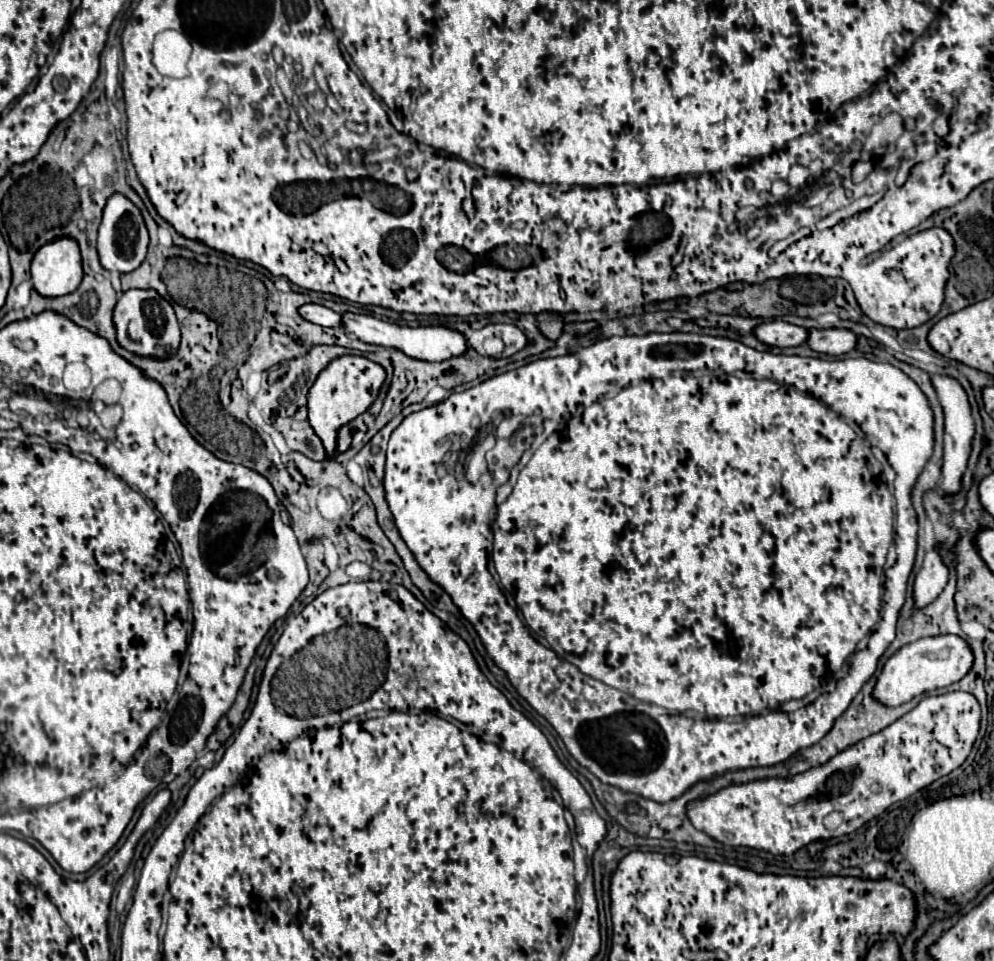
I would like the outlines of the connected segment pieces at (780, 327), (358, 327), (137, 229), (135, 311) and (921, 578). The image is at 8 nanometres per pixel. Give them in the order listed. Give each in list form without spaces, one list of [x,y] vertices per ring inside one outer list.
[[[770,321],[762,323],[754,329],[756,337],[772,347],[798,347],[808,341],[808,331],[798,325],[790,325],[784,321]]]
[[[344,313],[342,315],[344,321],[344,329],[354,333],[360,341],[364,343],[374,343],[374,345],[382,345],[382,347],[390,347],[390,349],[398,349],[404,355],[418,359],[418,361],[428,361],[428,363],[440,363],[458,355],[464,355],[468,349],[468,341],[464,339],[464,335],[456,329],[448,329],[448,327],[402,327],[396,323],[388,323],[388,321],[380,321],[376,317],[370,315],[356,315],[356,313]]]
[[[120,193],[112,195],[104,207],[102,225],[98,231],[98,255],[102,267],[108,271],[132,273],[142,265],[146,257],[146,247],[148,247],[148,231],[140,211],[124,195]]]
[[[130,289],[122,293],[120,301],[114,307],[114,325],[118,345],[138,357],[166,361],[174,357],[180,347],[180,329],[172,305],[152,289]]]
[[[936,545],[930,547],[926,551],[924,565],[916,573],[916,579],[914,579],[914,601],[918,609],[932,603],[942,593],[942,589],[948,583],[948,575],[950,571],[944,565],[940,549]]]

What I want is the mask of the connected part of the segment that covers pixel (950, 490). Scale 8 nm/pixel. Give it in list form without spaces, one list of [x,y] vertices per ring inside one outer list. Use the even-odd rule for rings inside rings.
[[[932,375],[932,385],[938,393],[940,405],[946,417],[946,431],[944,431],[944,463],[942,463],[942,483],[938,489],[942,495],[956,495],[962,489],[962,475],[968,469],[968,459],[972,453],[972,439],[974,439],[974,419],[968,403],[968,395],[964,387],[948,375]]]

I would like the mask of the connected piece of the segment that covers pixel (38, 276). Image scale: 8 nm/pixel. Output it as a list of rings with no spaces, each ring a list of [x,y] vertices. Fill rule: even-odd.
[[[74,239],[44,245],[32,259],[32,285],[42,297],[68,295],[82,281],[82,259]]]

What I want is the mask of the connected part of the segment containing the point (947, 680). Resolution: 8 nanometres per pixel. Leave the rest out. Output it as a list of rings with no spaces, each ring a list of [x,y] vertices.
[[[958,635],[922,637],[914,643],[904,645],[886,661],[874,687],[874,697],[888,707],[898,707],[926,691],[936,691],[960,681],[970,671],[972,665],[974,665],[972,649],[962,637]]]

